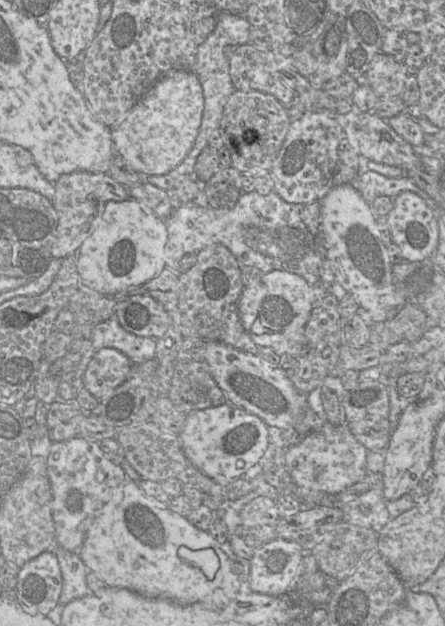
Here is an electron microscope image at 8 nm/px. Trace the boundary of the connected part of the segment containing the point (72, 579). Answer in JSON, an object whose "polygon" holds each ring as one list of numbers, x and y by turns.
{"polygon":[[56,545,55,554,62,576,62,590,59,604,64,606,89,593,86,584,88,569,80,558,79,553,68,551]]}

